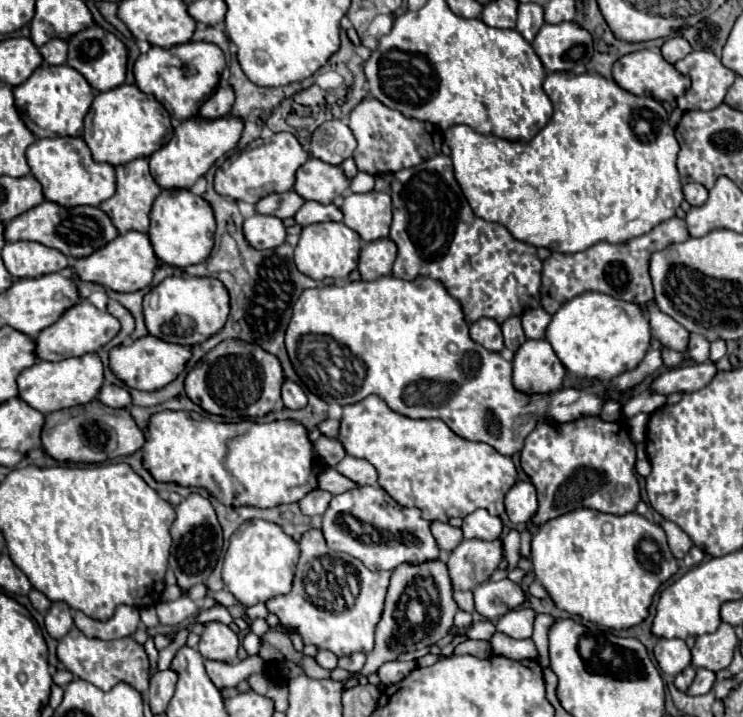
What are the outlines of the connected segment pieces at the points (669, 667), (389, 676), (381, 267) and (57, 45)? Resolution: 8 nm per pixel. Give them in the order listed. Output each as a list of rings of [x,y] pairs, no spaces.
[[[659,639],[655,645],[655,659],[665,675],[677,675],[691,665],[691,651],[683,639]]]
[[[389,661],[389,663],[379,667],[377,675],[379,675],[381,683],[387,687],[387,685],[393,685],[393,683],[401,681],[401,677],[405,677],[415,667],[417,667],[415,661]]]
[[[389,237],[363,245],[361,247],[361,259],[359,259],[361,279],[363,281],[375,281],[377,277],[389,275],[395,259],[397,259],[397,245]]]
[[[53,39],[39,47],[39,51],[49,65],[63,65],[67,61],[67,43],[63,39]]]

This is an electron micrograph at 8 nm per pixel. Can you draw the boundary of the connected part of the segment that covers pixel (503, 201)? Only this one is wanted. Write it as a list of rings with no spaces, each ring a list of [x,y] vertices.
[[[549,73],[547,79],[543,81],[543,89],[549,95],[551,103],[553,103],[553,117],[549,119],[549,123],[527,143],[523,141],[507,141],[507,139],[499,139],[495,135],[483,135],[477,133],[473,127],[469,125],[453,125],[445,131],[445,143],[451,149],[451,159],[453,159],[453,167],[455,167],[455,179],[461,185],[461,191],[465,195],[465,199],[469,201],[471,209],[475,211],[477,217],[485,219],[485,221],[497,221],[501,225],[505,225],[511,235],[523,243],[535,245],[535,247],[547,247],[551,251],[559,251],[559,253],[577,253],[577,251],[585,251],[591,245],[599,243],[599,241],[607,241],[607,243],[623,243],[631,237],[649,233],[653,229],[653,225],[659,225],[661,221],[667,221],[671,217],[675,217],[675,209],[681,205],[683,201],[683,193],[681,193],[681,183],[679,183],[679,173],[675,169],[675,159],[679,153],[679,143],[673,135],[673,129],[669,127],[667,121],[667,111],[663,109],[663,105],[653,99],[653,97],[637,97],[625,89],[621,89],[615,81],[605,79],[599,73]]]

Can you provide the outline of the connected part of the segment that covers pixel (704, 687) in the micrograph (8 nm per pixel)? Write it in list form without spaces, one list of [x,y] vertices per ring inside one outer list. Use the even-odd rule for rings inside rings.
[[[697,669],[697,677],[693,681],[693,685],[685,691],[687,695],[705,695],[711,691],[715,683],[715,673],[709,669]]]

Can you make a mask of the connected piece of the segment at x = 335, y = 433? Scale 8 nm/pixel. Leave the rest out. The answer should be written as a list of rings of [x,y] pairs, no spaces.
[[[325,419],[321,425],[319,425],[319,431],[331,439],[337,439],[339,437],[339,427],[341,423],[339,421],[333,421],[333,419]]]

